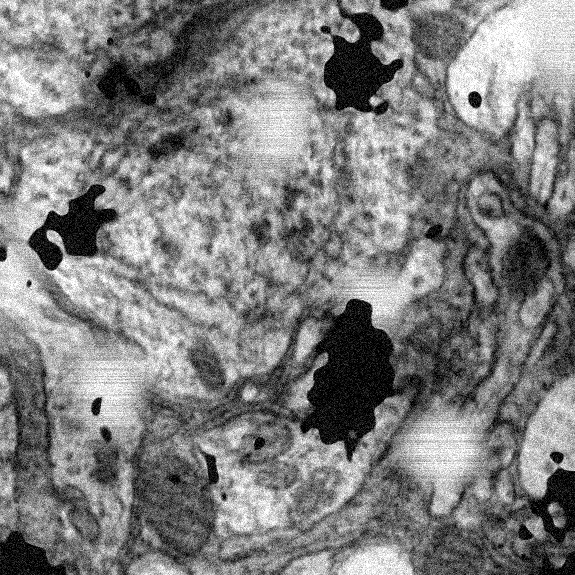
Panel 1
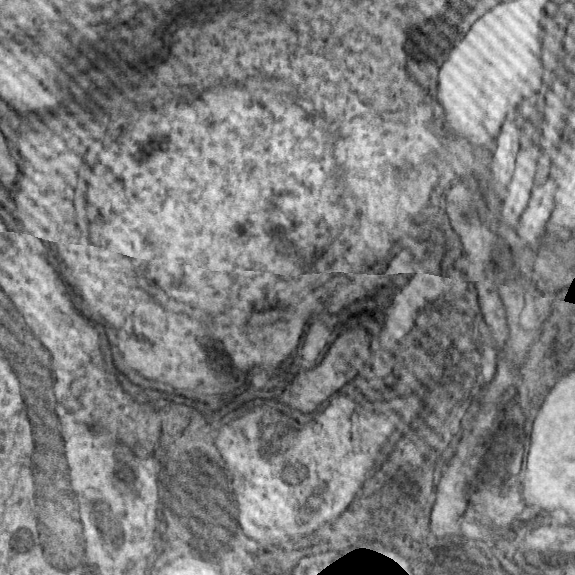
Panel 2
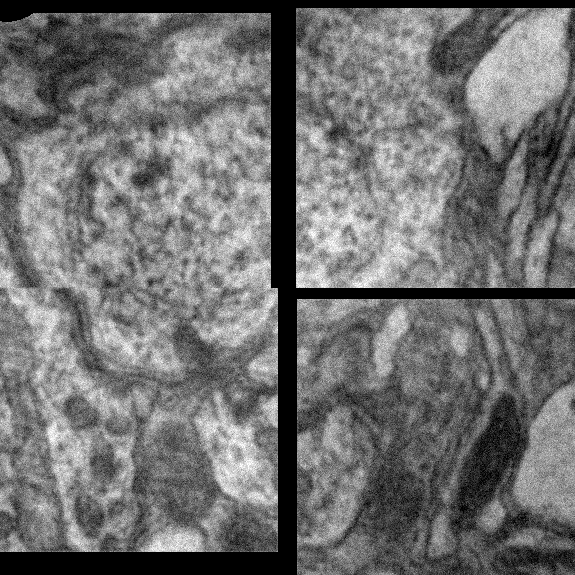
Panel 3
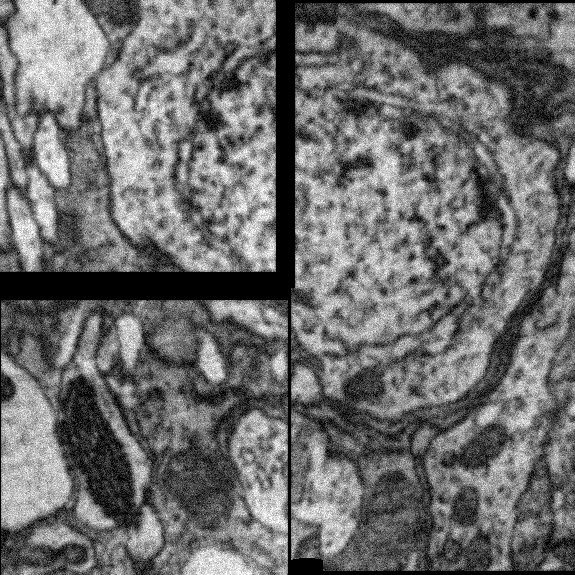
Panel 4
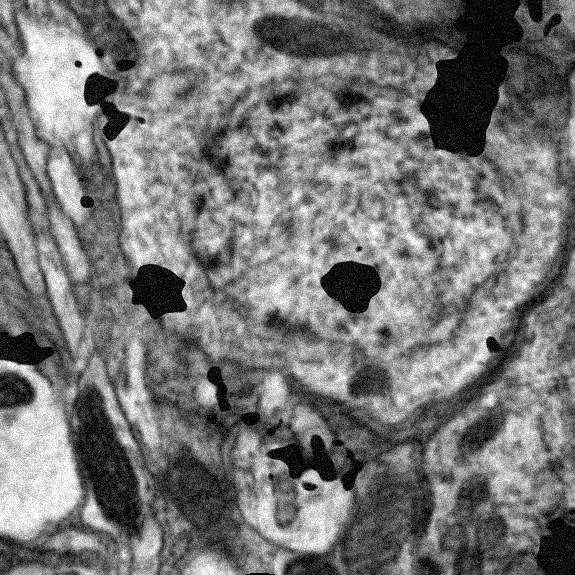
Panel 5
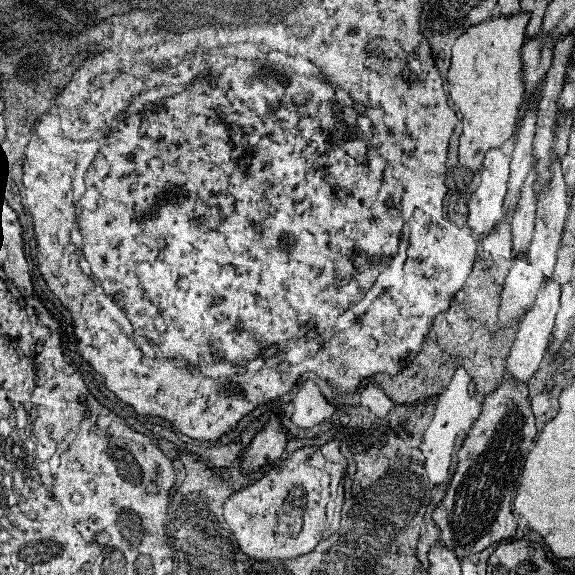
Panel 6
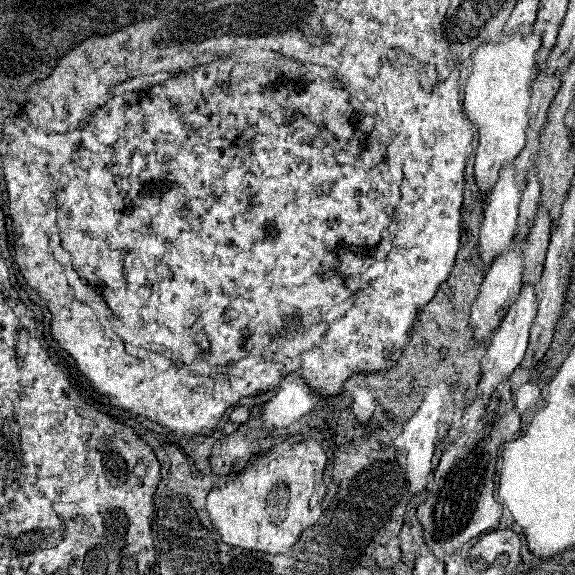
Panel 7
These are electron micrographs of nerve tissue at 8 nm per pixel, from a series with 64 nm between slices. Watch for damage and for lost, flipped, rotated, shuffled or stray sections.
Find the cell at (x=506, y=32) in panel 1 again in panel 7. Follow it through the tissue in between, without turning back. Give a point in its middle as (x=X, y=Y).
(x=497, y=99)

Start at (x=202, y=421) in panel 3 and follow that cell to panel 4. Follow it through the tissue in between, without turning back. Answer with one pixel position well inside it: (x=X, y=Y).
(x=313, y=471)

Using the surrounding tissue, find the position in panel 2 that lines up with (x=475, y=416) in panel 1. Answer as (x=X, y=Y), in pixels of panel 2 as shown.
(x=480, y=420)

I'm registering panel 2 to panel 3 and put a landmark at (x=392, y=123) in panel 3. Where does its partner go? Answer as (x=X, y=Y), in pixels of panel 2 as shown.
(x=371, y=107)

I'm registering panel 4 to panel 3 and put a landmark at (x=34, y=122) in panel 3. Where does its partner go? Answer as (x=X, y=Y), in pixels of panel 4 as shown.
(x=531, y=132)

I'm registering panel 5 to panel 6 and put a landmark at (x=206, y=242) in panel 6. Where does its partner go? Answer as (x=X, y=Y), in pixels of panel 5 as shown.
(x=375, y=221)

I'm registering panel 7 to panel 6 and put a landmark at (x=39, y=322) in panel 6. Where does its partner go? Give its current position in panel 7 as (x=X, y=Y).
(x=23, y=313)

